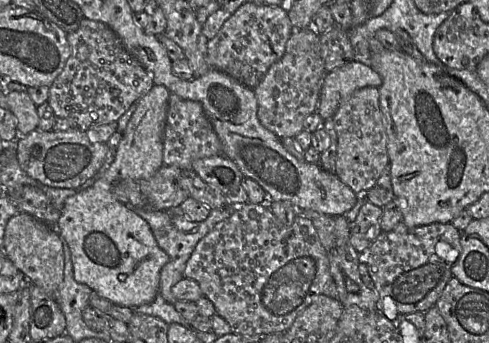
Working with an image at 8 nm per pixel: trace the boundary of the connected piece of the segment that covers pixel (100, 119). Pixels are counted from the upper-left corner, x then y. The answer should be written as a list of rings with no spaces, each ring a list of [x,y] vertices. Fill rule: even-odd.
[[[84,18],[79,28],[67,34],[70,56],[63,71],[49,87],[48,103],[56,117],[66,119],[71,128],[87,132],[95,124],[118,121],[129,107],[154,86],[152,76],[132,57],[118,36],[105,23]]]

